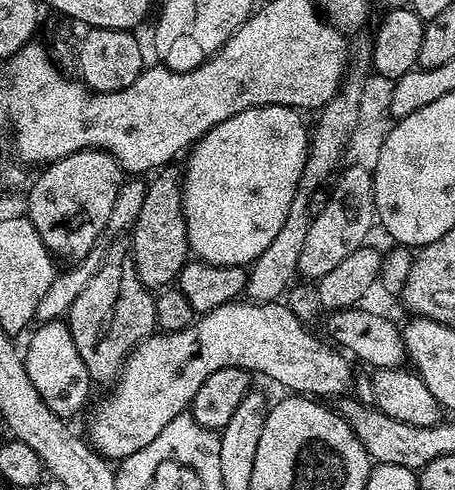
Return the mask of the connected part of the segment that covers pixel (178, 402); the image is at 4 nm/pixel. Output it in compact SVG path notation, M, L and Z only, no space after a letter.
M239 299L201 314L194 324L184 327L184 331L147 337L126 358L120 376L113 382L110 397L104 398L91 411L90 448L107 459L121 459L140 451L140 447L148 447L148 443L152 443L172 419L189 410L204 379L228 367L244 369L251 375L263 373L294 395L309 395L315 399L341 398L345 394L342 392L350 385L351 362L347 354L335 348L329 340L310 332L314 331L296 319L294 312L284 303Z

